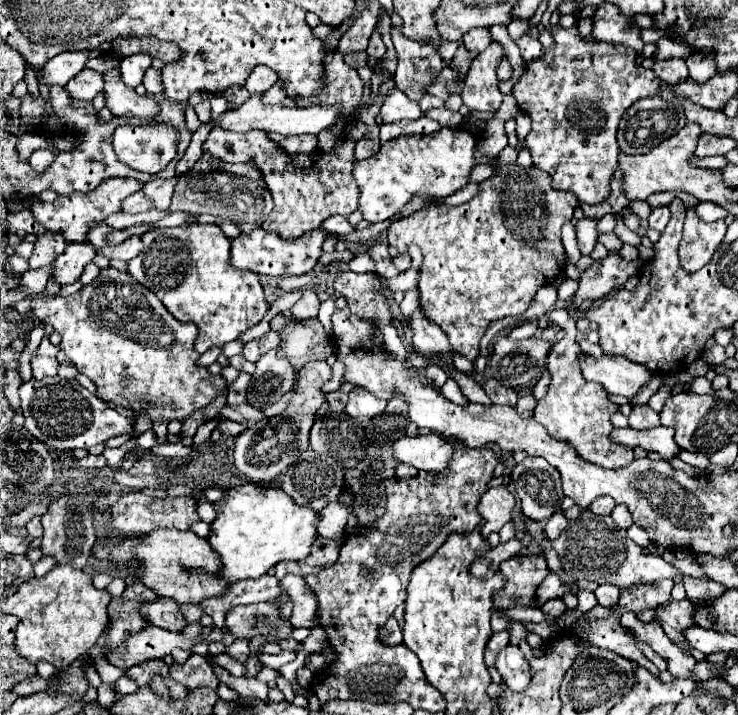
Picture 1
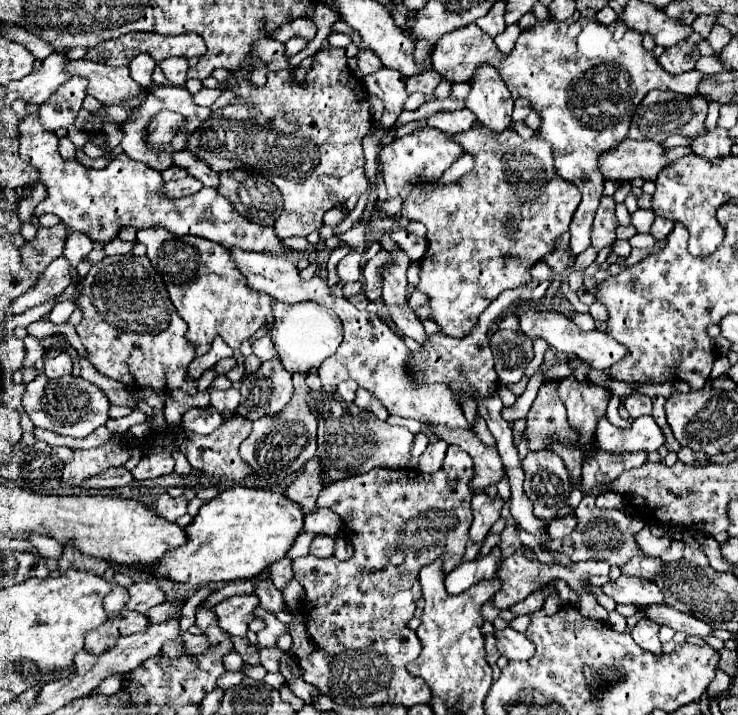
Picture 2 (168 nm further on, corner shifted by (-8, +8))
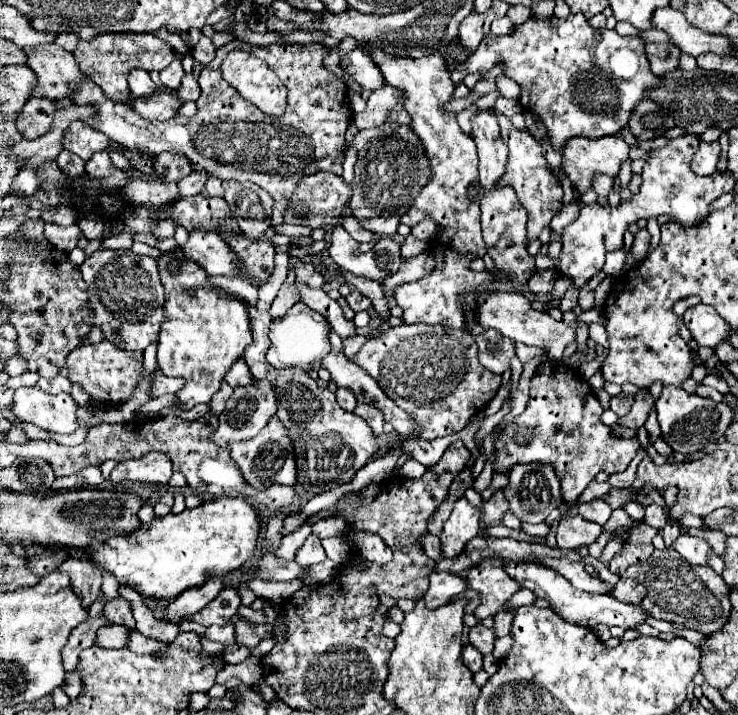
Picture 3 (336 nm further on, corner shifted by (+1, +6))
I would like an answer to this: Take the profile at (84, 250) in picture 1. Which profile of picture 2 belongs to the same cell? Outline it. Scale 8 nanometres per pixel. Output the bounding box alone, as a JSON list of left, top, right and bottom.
[8,256,72,314]

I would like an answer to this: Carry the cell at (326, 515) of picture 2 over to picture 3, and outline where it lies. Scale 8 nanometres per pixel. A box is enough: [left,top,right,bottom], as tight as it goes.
[273,522,311,562]

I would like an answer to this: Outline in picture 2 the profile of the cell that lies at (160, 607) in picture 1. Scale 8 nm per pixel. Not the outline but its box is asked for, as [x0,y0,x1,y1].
[126,582,166,614]

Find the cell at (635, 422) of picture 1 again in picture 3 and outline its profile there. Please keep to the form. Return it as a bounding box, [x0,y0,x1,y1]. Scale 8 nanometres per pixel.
[609,394,633,416]

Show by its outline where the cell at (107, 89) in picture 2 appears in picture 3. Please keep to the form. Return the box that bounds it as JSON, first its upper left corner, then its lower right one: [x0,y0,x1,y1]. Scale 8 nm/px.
[25,44,87,98]

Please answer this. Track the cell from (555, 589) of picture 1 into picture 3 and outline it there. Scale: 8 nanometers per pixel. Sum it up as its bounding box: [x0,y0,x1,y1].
[493,610,513,638]

